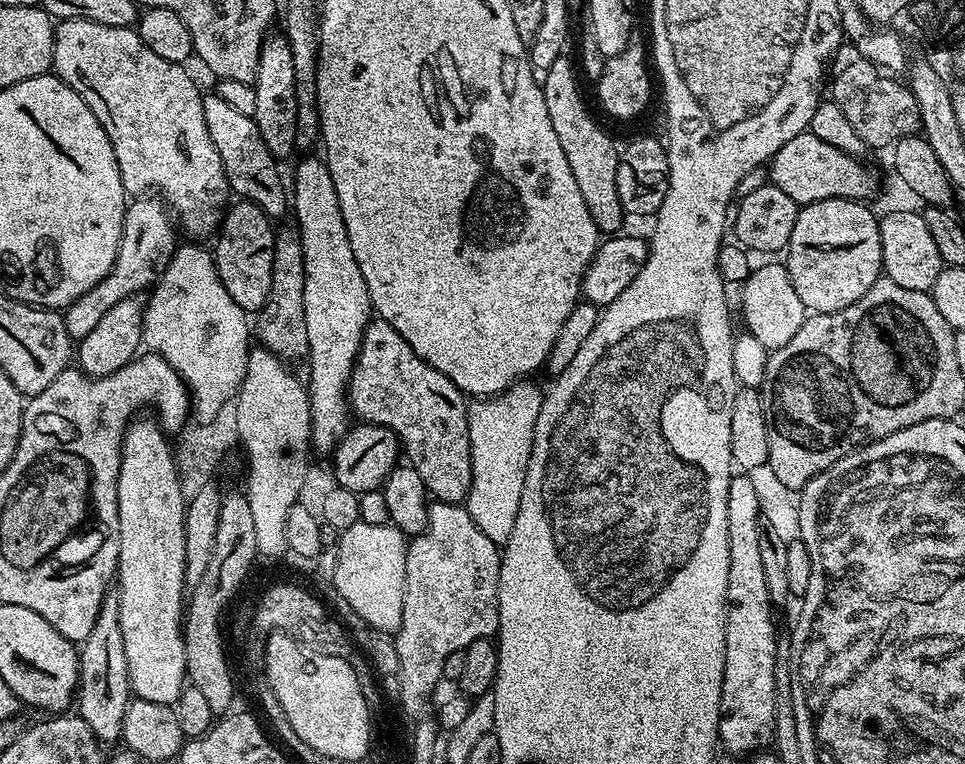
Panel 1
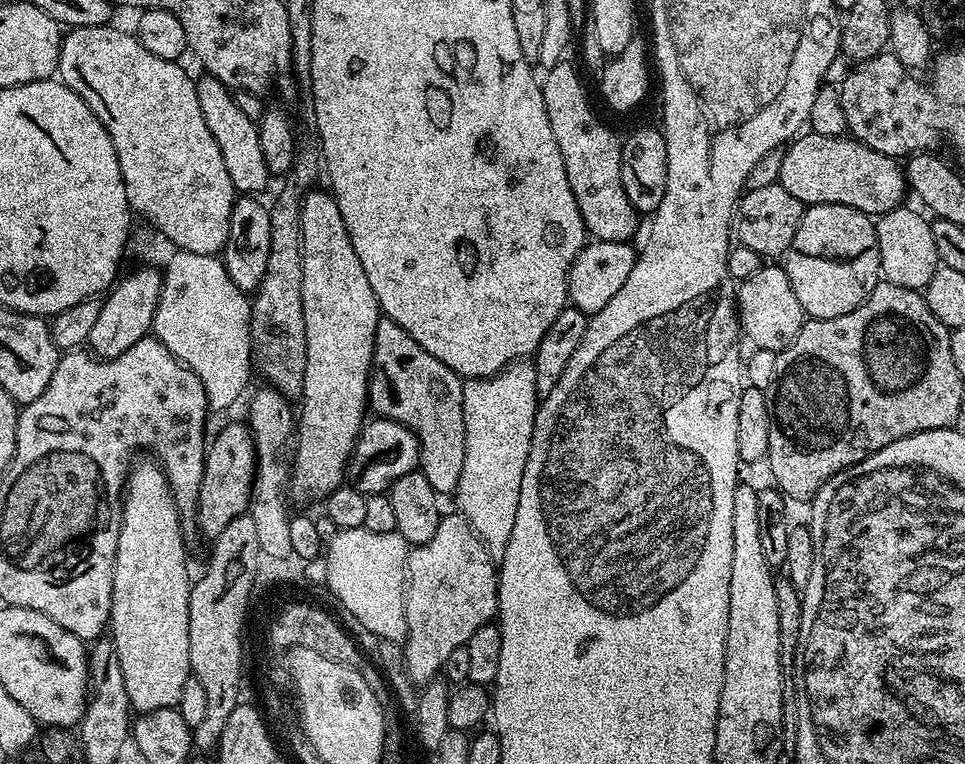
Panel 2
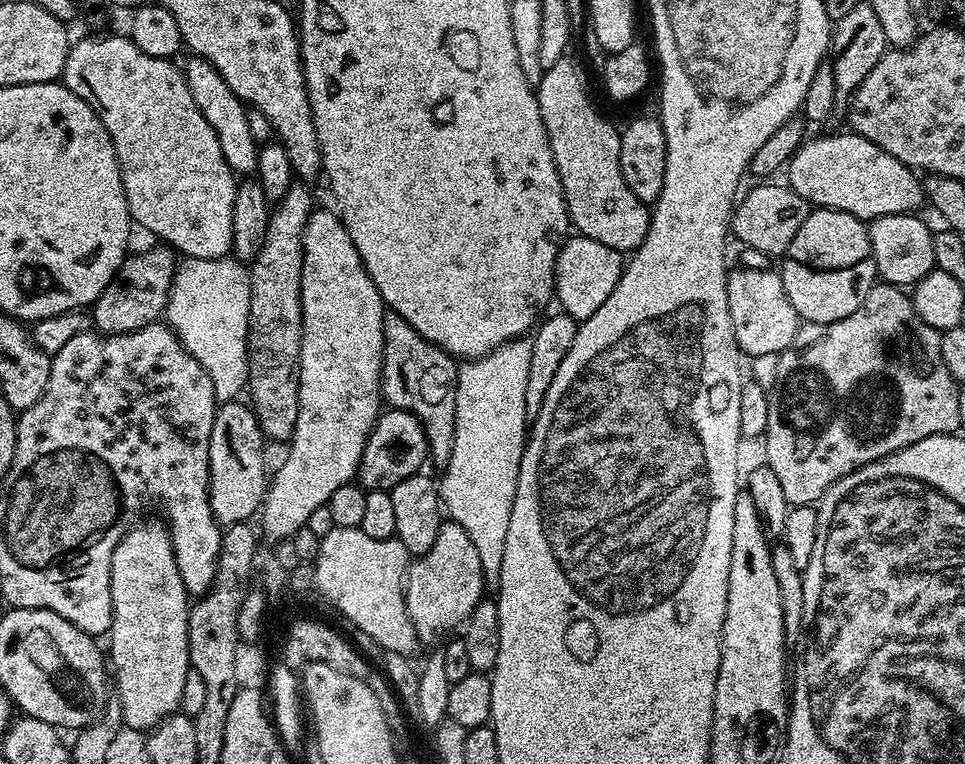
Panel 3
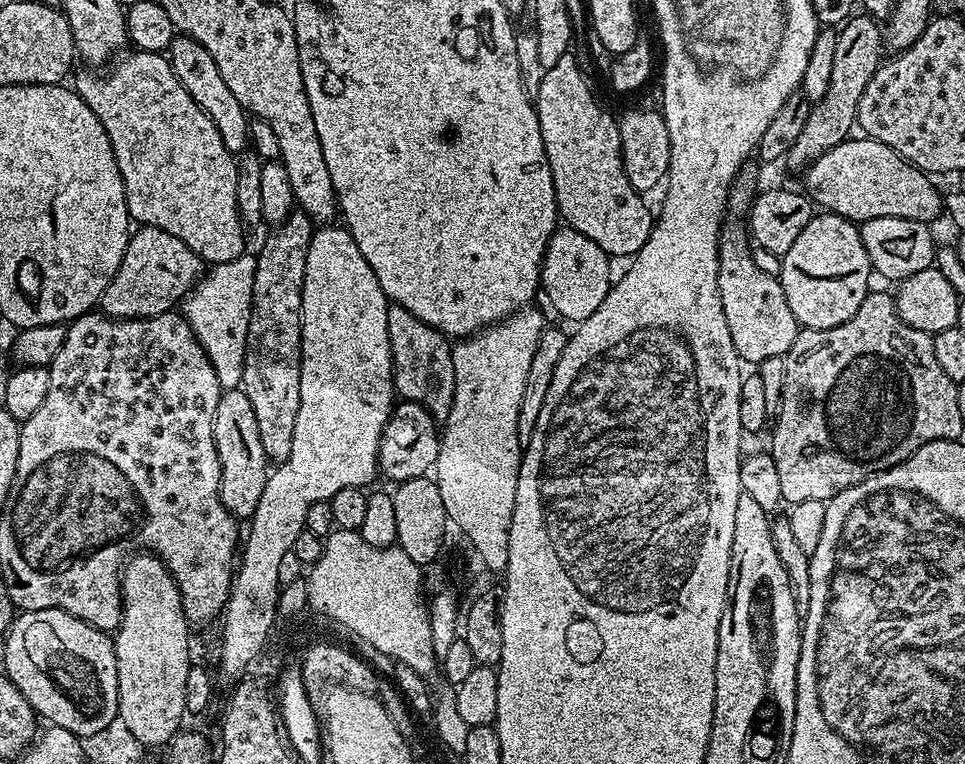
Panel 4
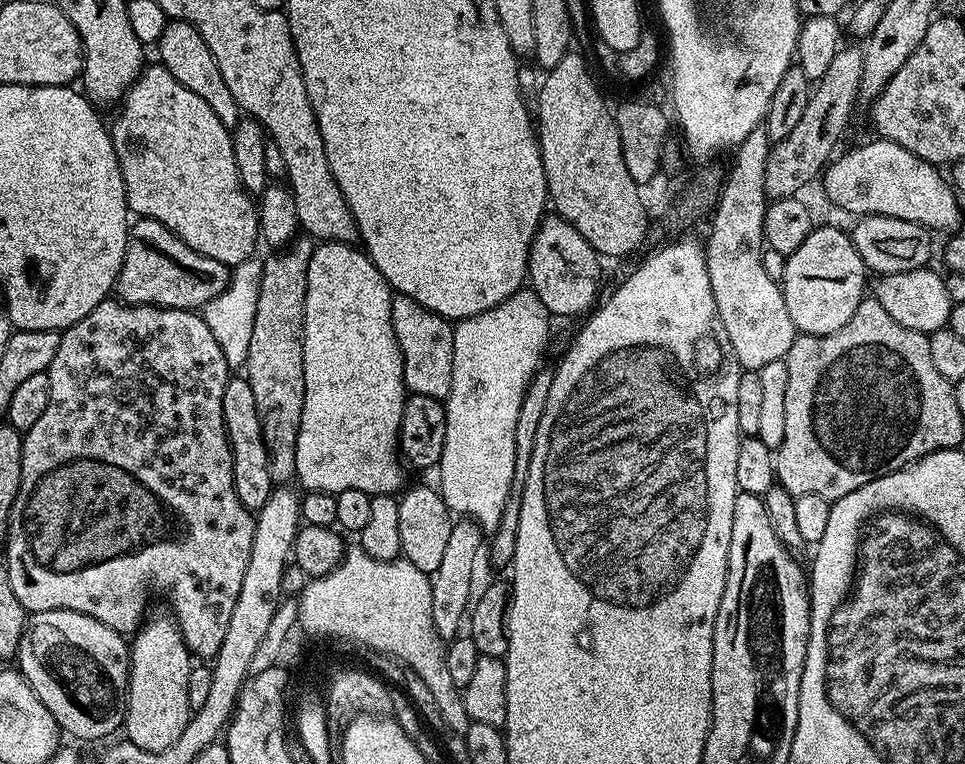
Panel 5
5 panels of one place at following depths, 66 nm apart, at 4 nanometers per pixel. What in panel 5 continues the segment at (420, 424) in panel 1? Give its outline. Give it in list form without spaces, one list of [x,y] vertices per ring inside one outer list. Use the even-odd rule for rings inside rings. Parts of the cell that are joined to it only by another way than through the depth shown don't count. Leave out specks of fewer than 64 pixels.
[[[399,294],[392,297],[392,321],[402,350],[405,389],[413,396],[429,396],[443,401],[450,394],[454,378],[453,321],[426,310],[426,306],[414,302],[414,298]]]

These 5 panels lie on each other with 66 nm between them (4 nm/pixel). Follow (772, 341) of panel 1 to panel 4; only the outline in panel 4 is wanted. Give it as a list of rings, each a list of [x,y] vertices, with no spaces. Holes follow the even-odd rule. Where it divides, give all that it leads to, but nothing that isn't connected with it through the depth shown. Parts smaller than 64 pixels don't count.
[[[729,219],[720,230],[718,250],[718,290],[722,294],[722,310],[726,310],[726,326],[734,338],[734,350],[741,361],[760,365],[766,358],[782,356],[794,346],[798,325],[779,279],[762,274],[752,257],[748,229],[743,223]]]

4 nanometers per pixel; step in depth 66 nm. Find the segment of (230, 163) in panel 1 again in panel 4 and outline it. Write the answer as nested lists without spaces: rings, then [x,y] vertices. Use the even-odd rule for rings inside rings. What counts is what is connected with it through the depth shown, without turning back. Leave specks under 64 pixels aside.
[[[178,34],[172,39],[172,45],[168,47],[166,55],[180,85],[187,90],[190,98],[194,98],[194,102],[198,102],[198,106],[210,118],[210,122],[218,126],[218,134],[222,134],[226,150],[233,154],[243,153],[250,144],[250,117],[244,111],[242,102],[238,102],[238,98],[230,94],[230,86],[226,86],[222,73],[218,70],[218,62],[210,58],[206,46],[202,46],[202,42],[198,42],[192,36]]]

